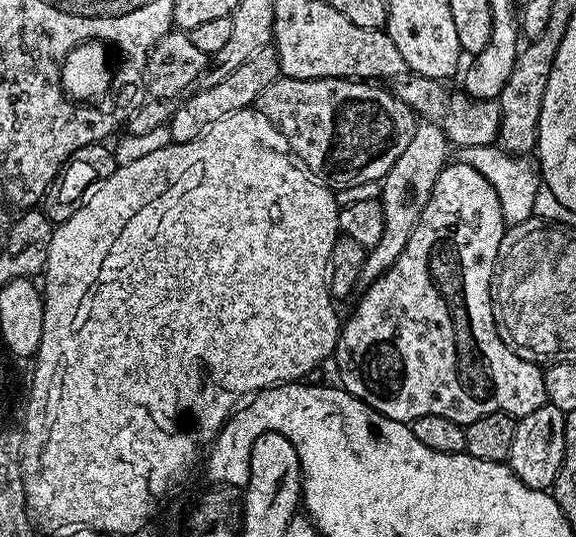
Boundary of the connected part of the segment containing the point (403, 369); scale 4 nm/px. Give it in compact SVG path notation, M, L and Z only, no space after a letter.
M463 159L453 160L444 166L438 175L430 199L422 211L406 247L398 259L385 271L382 276L367 286L364 294L359 294L360 302L356 310L340 326L340 338L336 340L334 354L334 369L341 373L344 390L358 399L362 399L374 411L386 415L395 421L410 423L422 415L442 415L442 419L454 419L454 423L466 426L474 423L474 419L482 419L482 415L509 413L511 417L522 418L530 415L530 411L538 411L548 401L548 392L544 382L544 369L537 362L527 361L518 356L504 342L496 324L496 316L492 310L494 300L494 274L500 260L500 244L504 238L506 222L502 203L498 199L498 191L488 182L486 175L478 172L473 165L468 165Z

